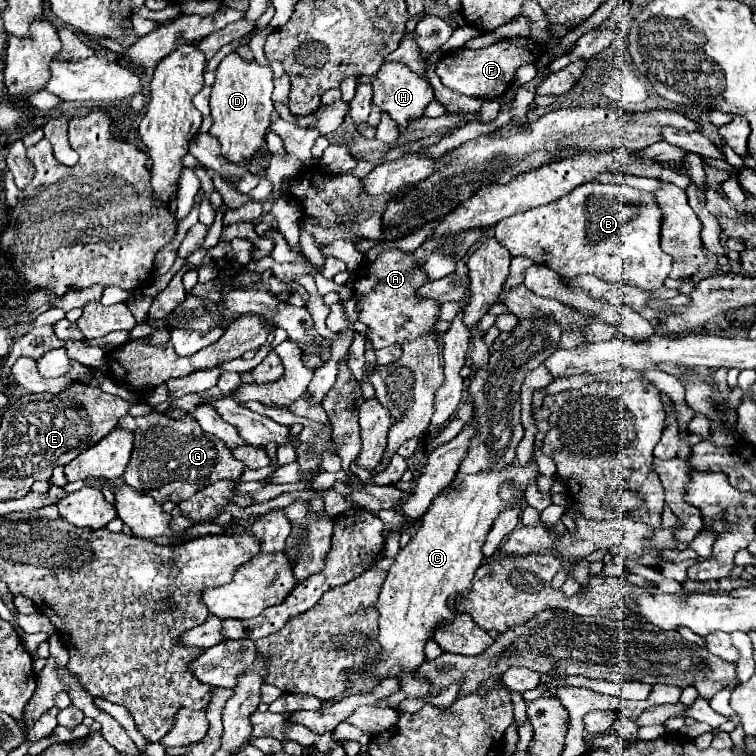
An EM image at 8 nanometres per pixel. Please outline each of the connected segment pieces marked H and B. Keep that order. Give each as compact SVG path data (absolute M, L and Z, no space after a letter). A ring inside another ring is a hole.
M384 63L378 71L378 79L372 83L372 89L374 89L374 95L372 95L374 103L382 107L384 113L388 113L392 121L398 123L400 131L406 131L412 119L424 117L426 105L434 99L432 85L424 77L418 77L414 71L410 71L402 63Z
M586 183L560 201L502 219L494 237L512 257L530 257L562 277L592 273L610 283L660 289L671 272L672 257L660 249L662 211L656 205L642 205L654 199L652 193L628 185Z

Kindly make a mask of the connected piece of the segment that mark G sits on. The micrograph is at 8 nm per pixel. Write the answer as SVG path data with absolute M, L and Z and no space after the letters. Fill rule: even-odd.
M152 411L144 417L126 415L122 421L118 421L118 427L134 433L132 457L122 475L124 483L140 493L150 495L160 505L164 501L186 501L198 489L220 479L238 481L246 469L246 465L234 459L230 449L226 449L218 437L202 433L202 427L198 421L194 421L194 417L190 417L190 413L182 415L180 419L172 419L168 413L158 411Z

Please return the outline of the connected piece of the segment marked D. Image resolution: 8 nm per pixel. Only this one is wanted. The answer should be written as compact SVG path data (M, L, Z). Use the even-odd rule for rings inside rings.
M232 51L220 63L216 71L216 81L212 85L212 129L210 133L218 137L222 157L236 165L248 165L248 161L260 153L264 145L266 131L270 127L270 115L274 111L272 103L272 69L260 67L256 61L244 61L236 51Z

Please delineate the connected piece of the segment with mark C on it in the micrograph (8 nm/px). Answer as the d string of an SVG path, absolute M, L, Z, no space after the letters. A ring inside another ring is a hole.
M530 463L528 467L516 465L502 471L482 471L478 475L466 477L460 489L452 487L448 493L442 491L424 515L422 529L414 535L408 545L396 555L396 563L390 567L384 579L376 603L378 611L378 661L364 675L366 679L382 681L390 677L392 667L402 667L416 671L424 661L424 645L432 639L440 625L452 623L456 615L456 603L448 605L448 599L458 601L466 597L472 585L472 577L480 567L484 555L482 545L494 519L508 505L500 499L498 491L504 481L510 481L516 489L526 489L532 479L536 479L538 467Z

